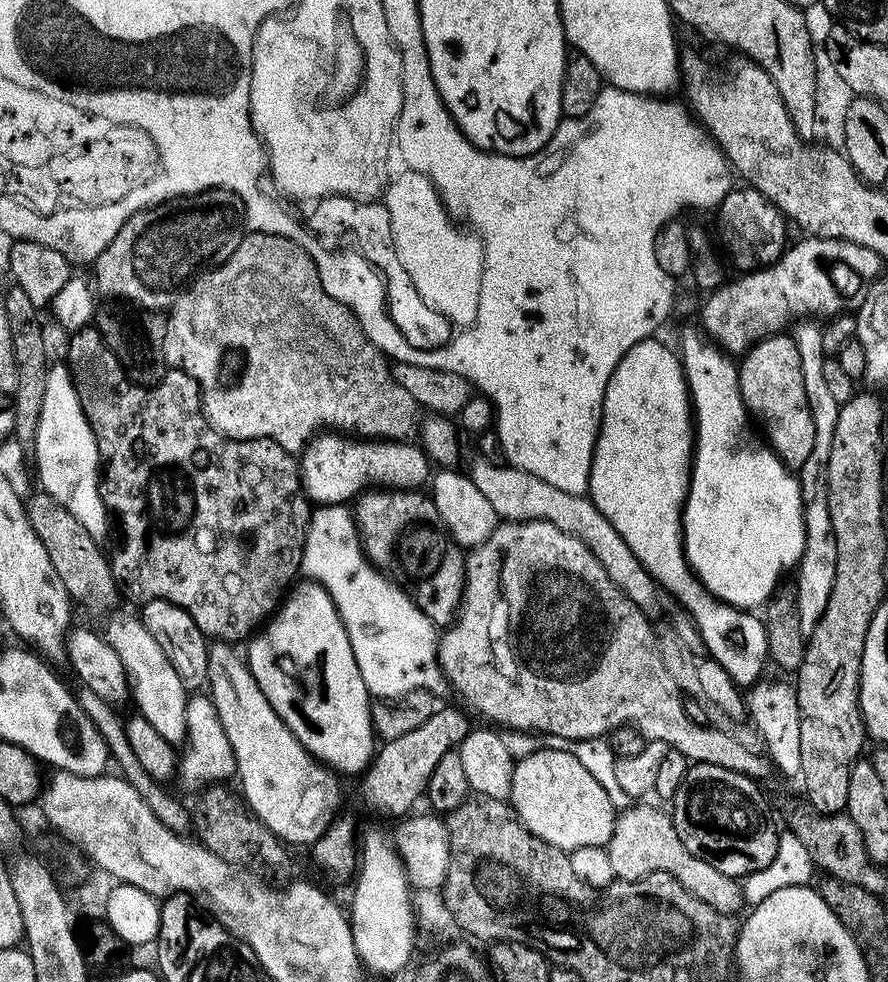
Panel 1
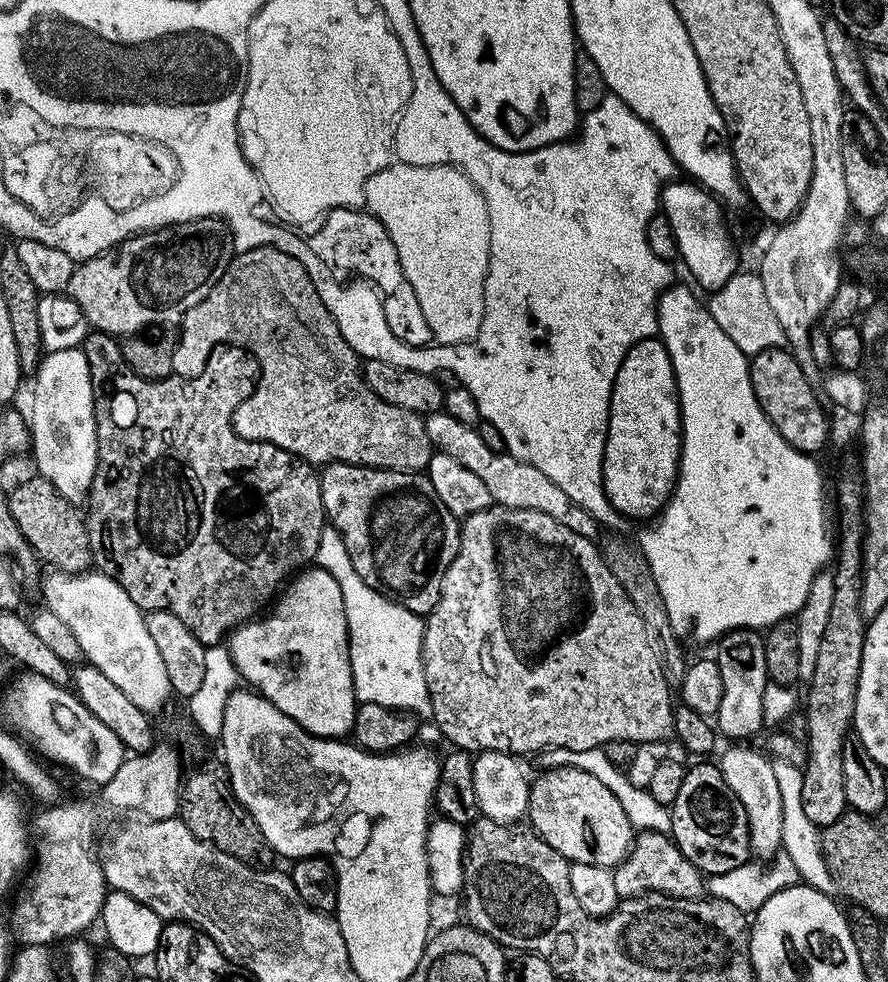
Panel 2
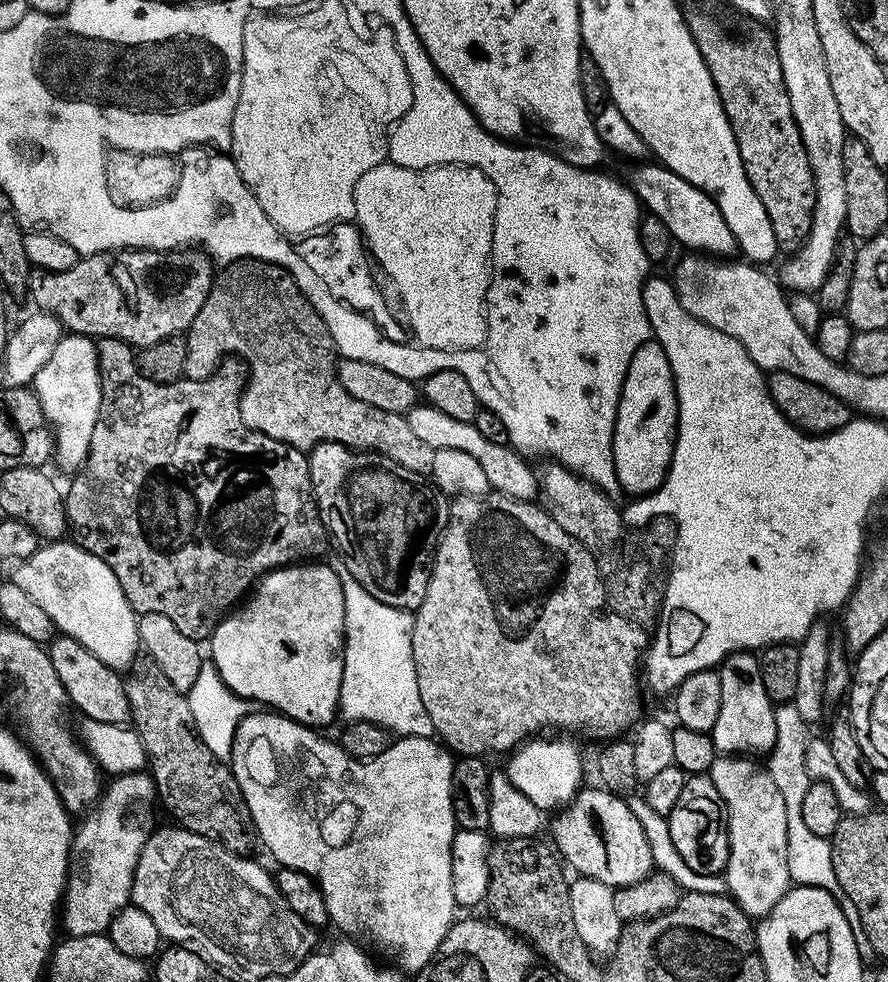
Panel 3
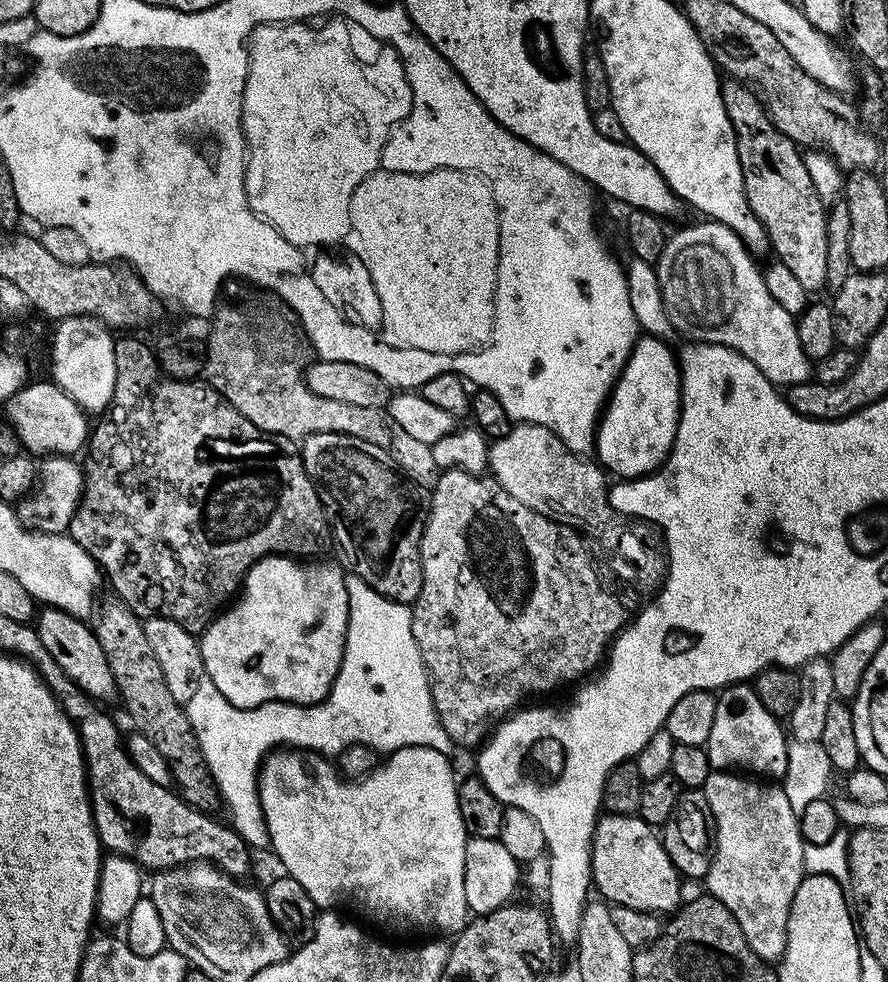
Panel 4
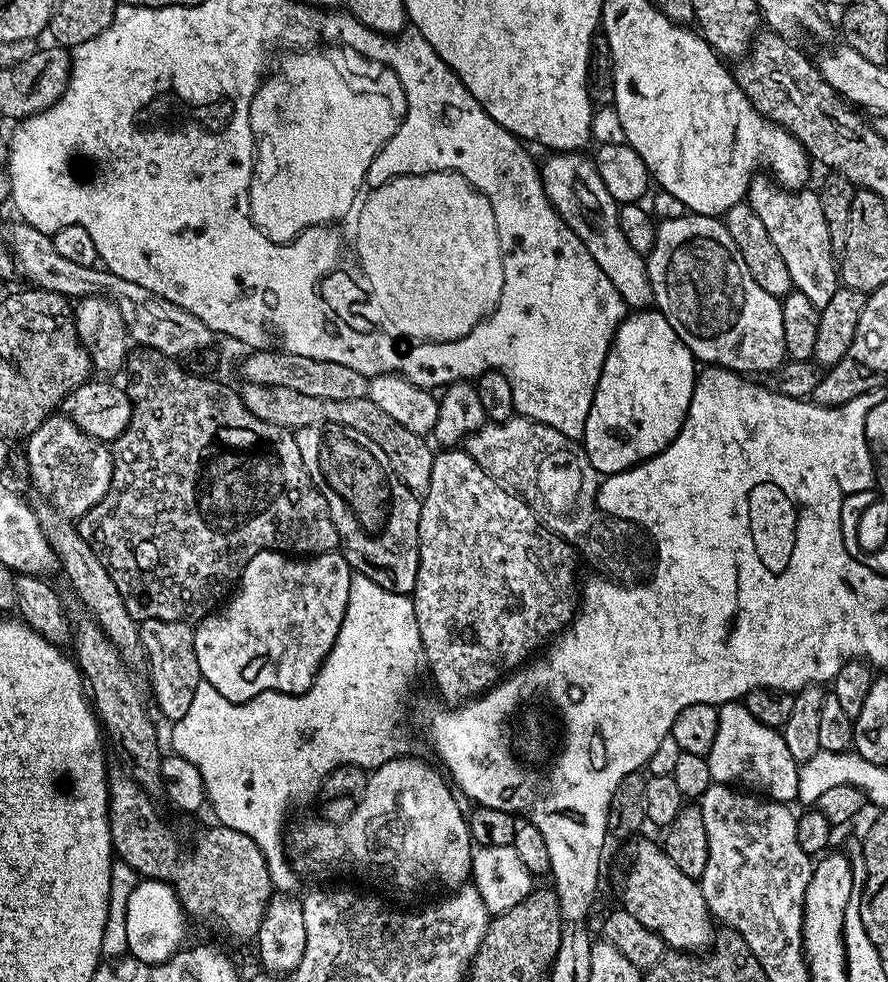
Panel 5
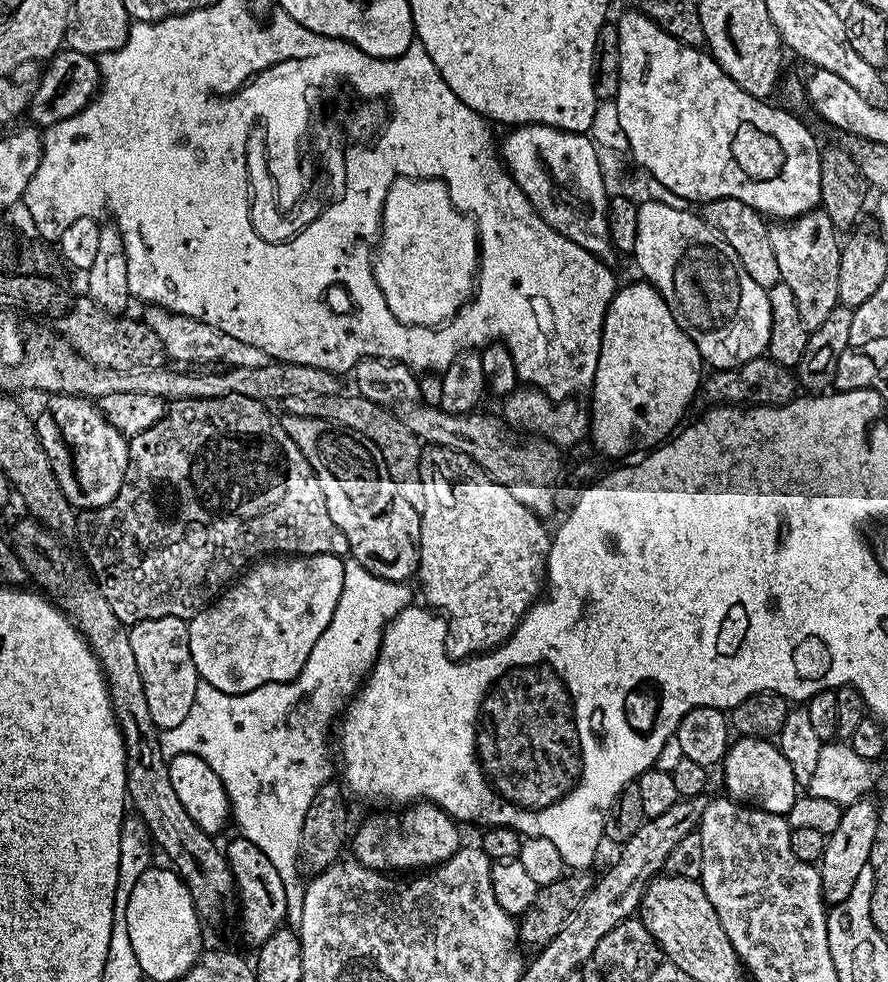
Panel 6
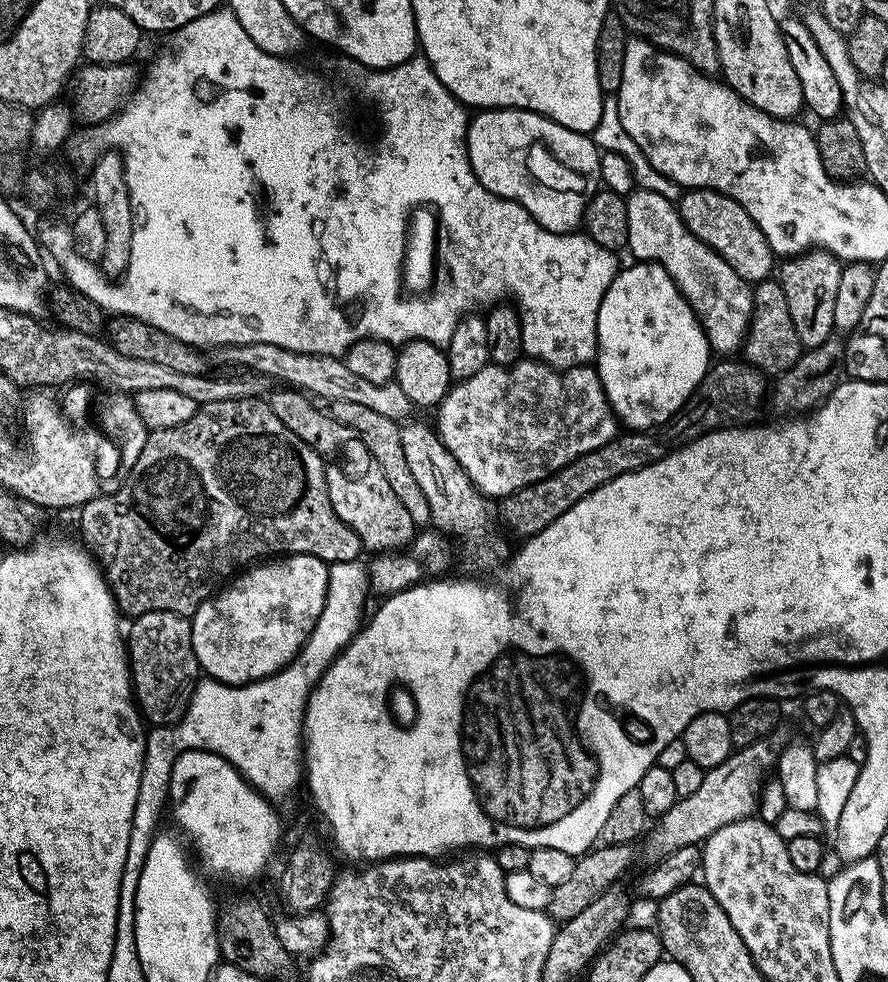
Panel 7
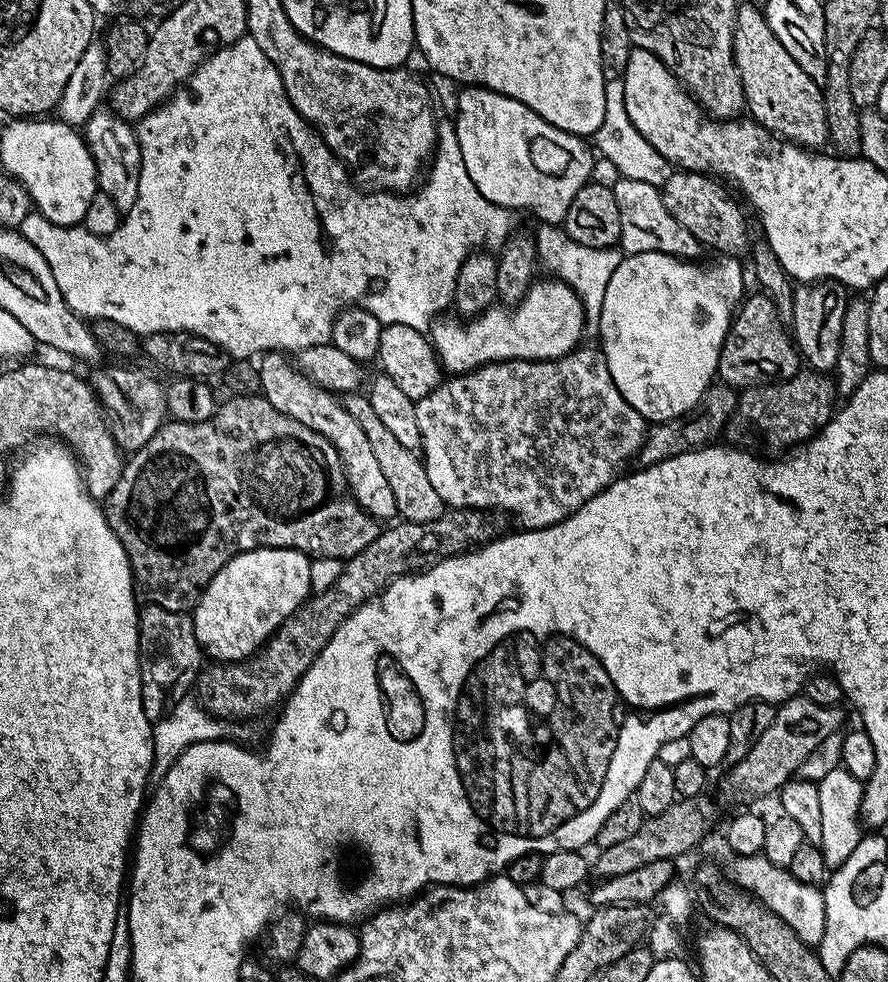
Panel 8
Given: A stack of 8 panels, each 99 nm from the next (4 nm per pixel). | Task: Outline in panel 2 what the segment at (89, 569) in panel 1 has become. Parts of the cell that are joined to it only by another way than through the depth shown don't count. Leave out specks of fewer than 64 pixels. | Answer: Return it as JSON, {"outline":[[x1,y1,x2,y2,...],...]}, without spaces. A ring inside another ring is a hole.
{"outline":[[37,474,9,493,7,501,19,532,38,558,40,556,44,561,51,562,51,567,64,573,80,573,91,567,92,551,87,523,81,511,62,498,48,479]]}

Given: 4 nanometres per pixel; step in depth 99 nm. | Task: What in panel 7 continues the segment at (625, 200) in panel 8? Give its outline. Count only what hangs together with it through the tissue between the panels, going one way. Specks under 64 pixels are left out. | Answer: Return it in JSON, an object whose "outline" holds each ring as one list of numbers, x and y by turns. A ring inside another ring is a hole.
{"outline":[[637,187,626,197,626,226,628,227,627,251,633,252,635,259,640,262,661,264,674,278,678,290,683,294,686,302,696,312,704,333,708,335,708,342,713,353,732,354,744,343,744,335,748,332,748,322,752,318,752,288,728,265,709,244,702,242,684,224,680,216,680,209,672,204,663,192]]}

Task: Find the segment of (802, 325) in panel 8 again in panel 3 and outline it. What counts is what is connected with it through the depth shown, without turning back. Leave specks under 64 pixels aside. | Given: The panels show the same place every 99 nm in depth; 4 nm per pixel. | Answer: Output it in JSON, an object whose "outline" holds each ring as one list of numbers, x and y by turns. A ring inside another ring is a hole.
{"outline":[[688,12,686,16,688,29,698,46,698,54,702,54,702,62,706,62,706,70,710,70,710,78,718,90,718,98,722,102,722,110,734,130,734,138,738,142,738,154,742,158,742,166,746,170,746,178,750,186,754,186,754,194,766,206,766,214,770,214,770,226,774,226,774,238,779,251,791,254,804,243,810,230,816,187,810,170,810,158,806,154,806,146,802,142,802,134,798,130,798,122,790,110,790,98,786,90,786,82,782,78,782,66,776,49,776,37,768,32,763,23,751,19,741,19,740,40,736,36,728,36,724,24,712,12]]}

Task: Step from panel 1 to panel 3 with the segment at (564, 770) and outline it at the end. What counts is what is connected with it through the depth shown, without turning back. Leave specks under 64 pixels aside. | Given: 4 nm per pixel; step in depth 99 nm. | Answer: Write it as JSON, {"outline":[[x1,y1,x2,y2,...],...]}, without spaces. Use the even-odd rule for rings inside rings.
{"outline":[[603,786,595,787,581,787,565,812,560,814,562,816,553,822,551,843,562,857,563,863,569,869,573,868,573,873,594,878,613,890,637,884,645,877,653,875,654,872,650,842,646,842,646,834,642,834,642,822,634,818,631,803,623,795,610,792]]}

